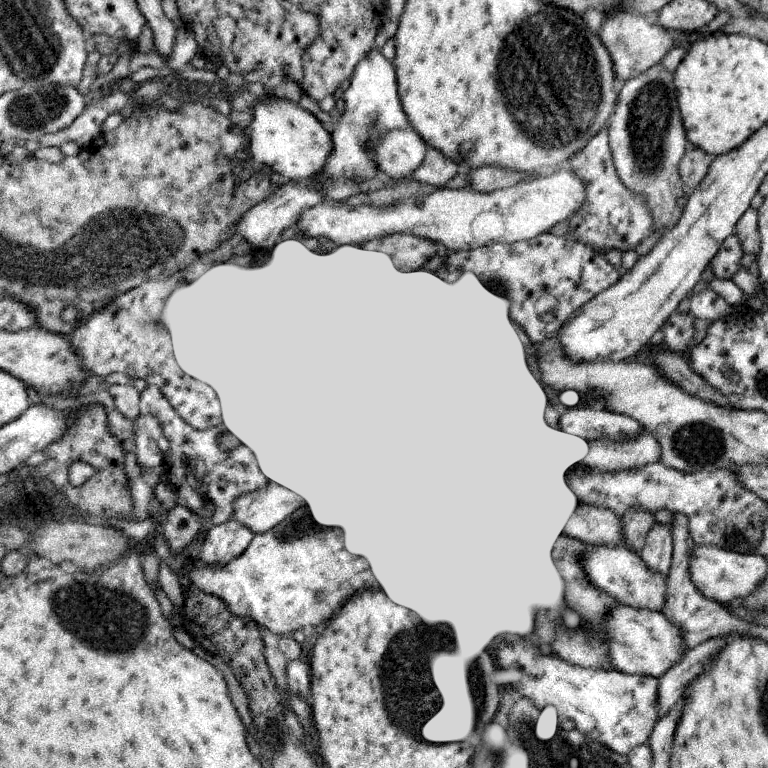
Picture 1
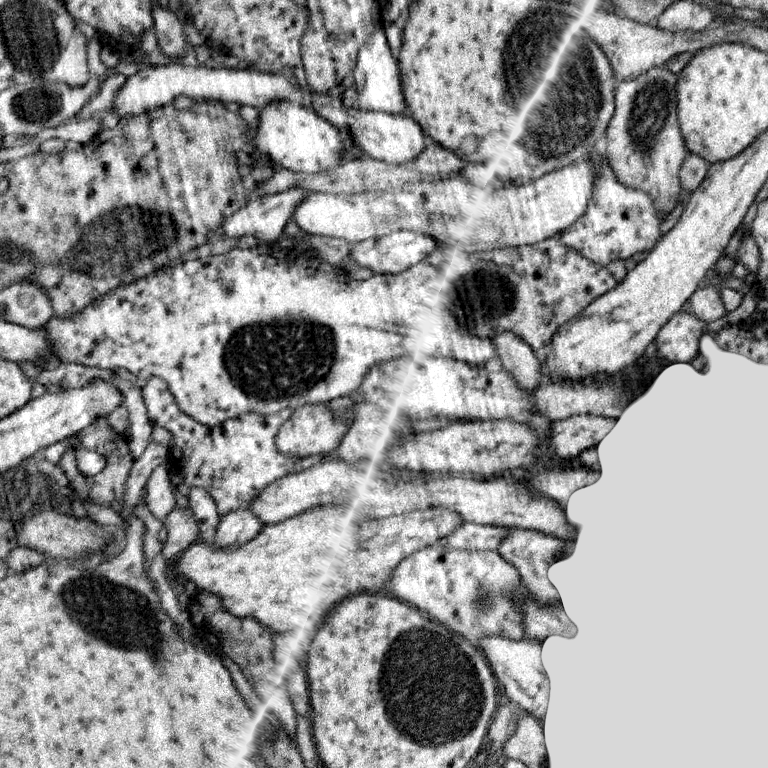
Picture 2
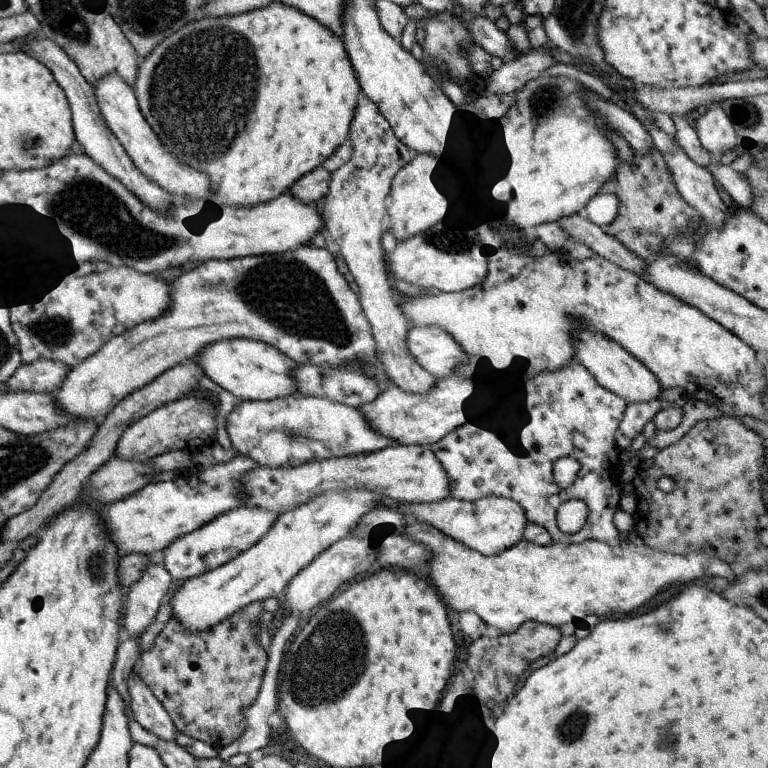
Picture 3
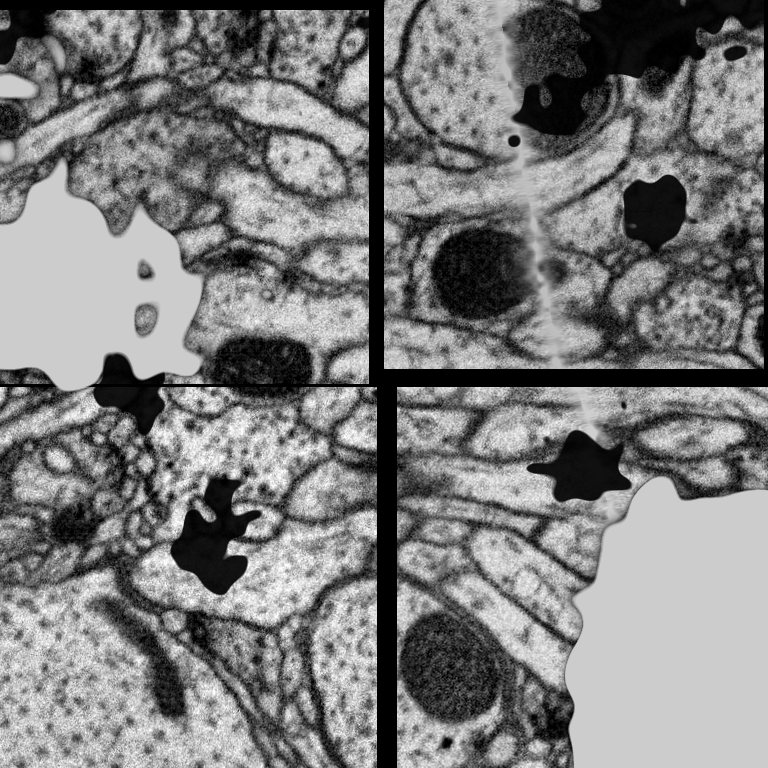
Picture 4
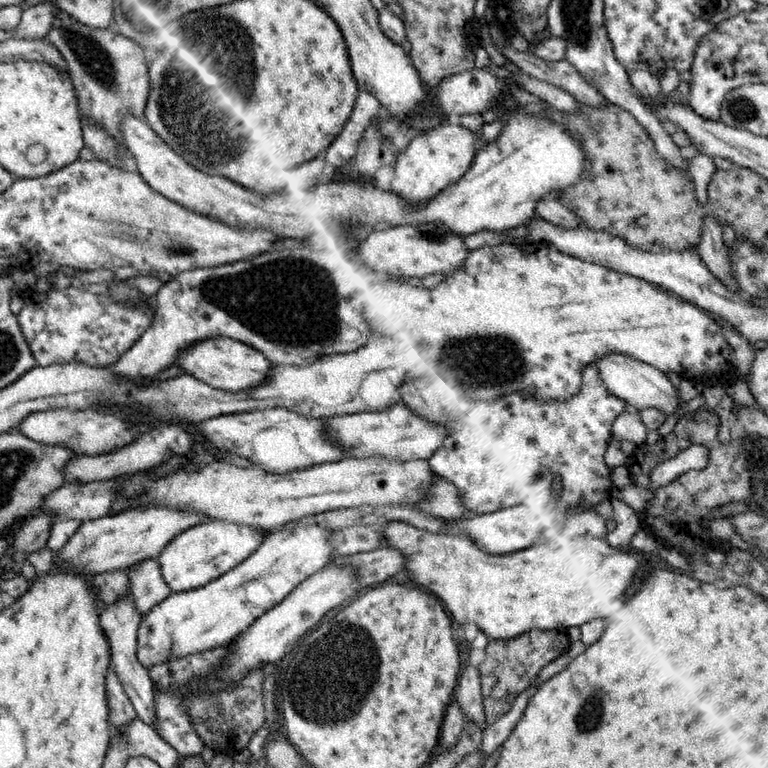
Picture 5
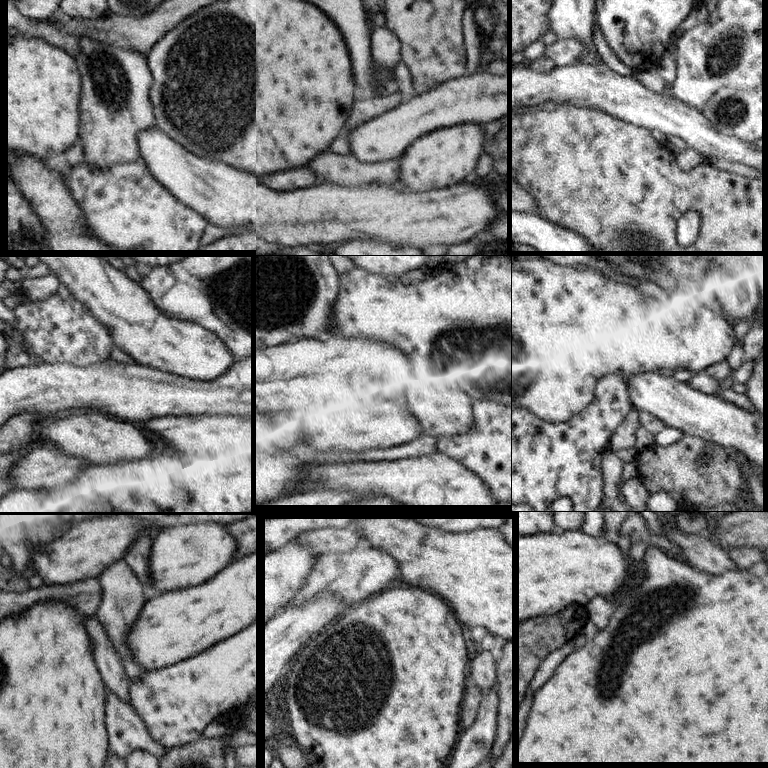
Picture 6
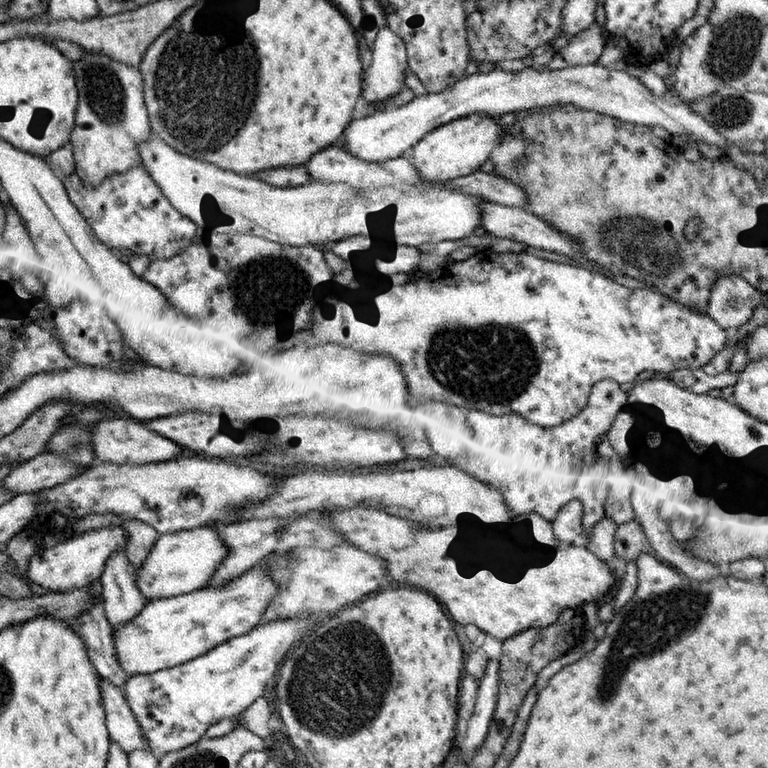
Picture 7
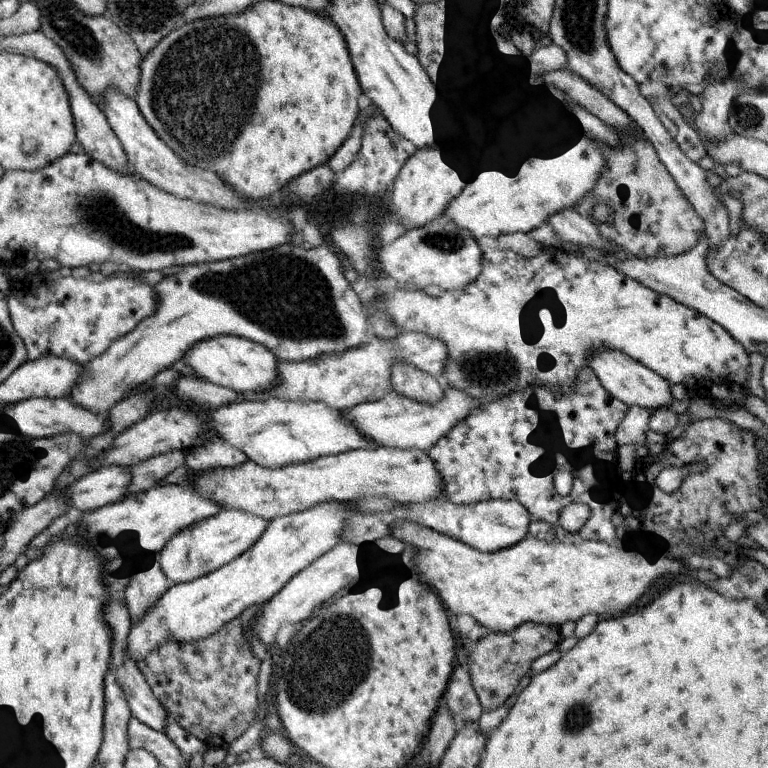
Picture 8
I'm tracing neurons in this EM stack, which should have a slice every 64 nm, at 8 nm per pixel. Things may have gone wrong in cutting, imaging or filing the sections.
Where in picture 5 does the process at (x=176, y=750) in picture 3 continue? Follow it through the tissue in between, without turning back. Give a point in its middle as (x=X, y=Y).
(x=138, y=740)

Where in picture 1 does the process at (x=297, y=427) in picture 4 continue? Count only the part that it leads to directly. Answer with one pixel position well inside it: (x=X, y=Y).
(x=194, y=460)

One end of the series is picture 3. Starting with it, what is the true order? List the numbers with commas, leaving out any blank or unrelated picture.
3, 8, 5, 4, 6, 7, 2, 1

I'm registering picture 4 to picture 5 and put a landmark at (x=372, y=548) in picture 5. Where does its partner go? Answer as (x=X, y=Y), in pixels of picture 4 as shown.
(x=413, y=538)

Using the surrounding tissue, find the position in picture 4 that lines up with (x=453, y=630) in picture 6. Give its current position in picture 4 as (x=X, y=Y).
(x=320, y=621)

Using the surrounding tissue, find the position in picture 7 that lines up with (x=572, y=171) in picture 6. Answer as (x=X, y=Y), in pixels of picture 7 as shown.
(x=578, y=173)

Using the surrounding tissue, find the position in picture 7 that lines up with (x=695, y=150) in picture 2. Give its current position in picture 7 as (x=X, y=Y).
(x=62, y=142)

